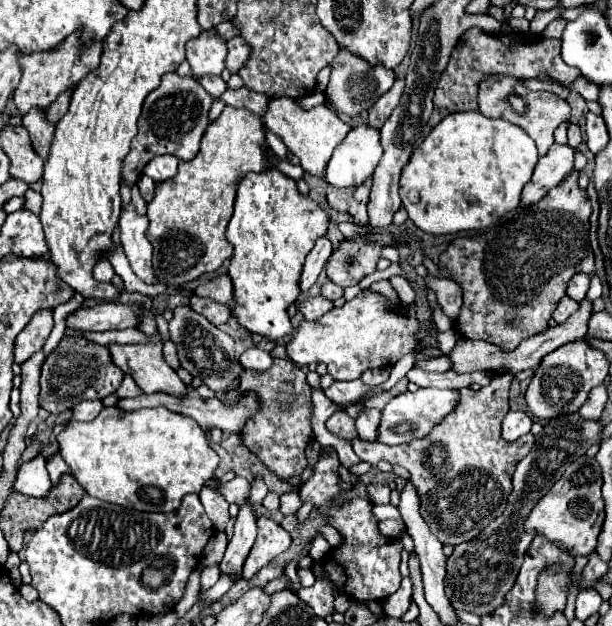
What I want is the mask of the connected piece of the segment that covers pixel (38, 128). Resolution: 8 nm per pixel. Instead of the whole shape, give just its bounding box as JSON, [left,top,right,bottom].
[22,109,54,161]

